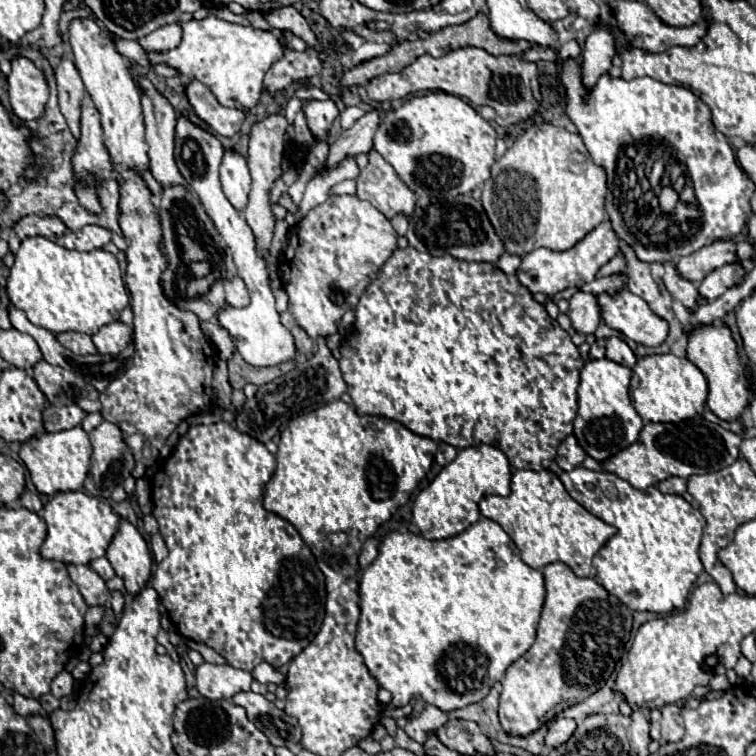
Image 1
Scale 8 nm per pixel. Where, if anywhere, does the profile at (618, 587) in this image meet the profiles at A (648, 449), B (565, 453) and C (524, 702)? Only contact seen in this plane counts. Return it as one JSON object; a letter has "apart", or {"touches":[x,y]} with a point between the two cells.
{"A":{"touches":[628,482]},"B":{"touches":[569,471]},"C":{"touches":[616,597]}}

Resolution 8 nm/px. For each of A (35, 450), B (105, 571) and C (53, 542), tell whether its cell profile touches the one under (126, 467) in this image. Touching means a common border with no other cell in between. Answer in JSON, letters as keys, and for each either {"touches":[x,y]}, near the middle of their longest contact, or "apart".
{"A":{"touches":[90,460]},"B":"apart","C":{"touches":[93,495]}}

